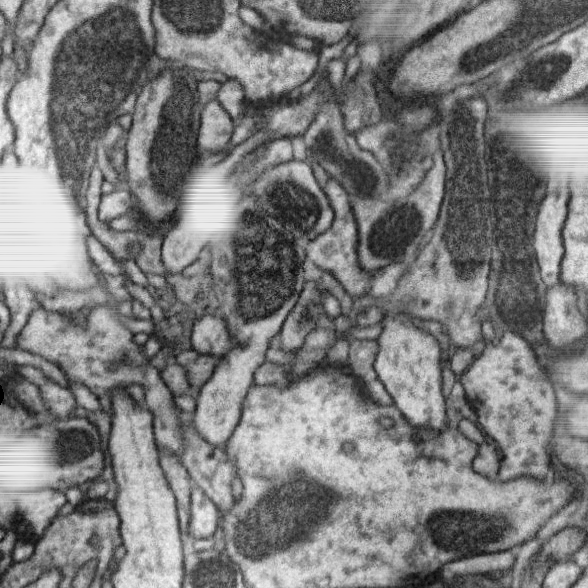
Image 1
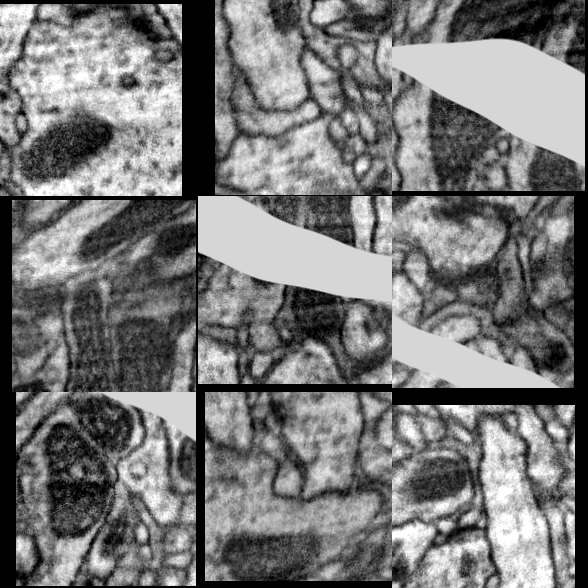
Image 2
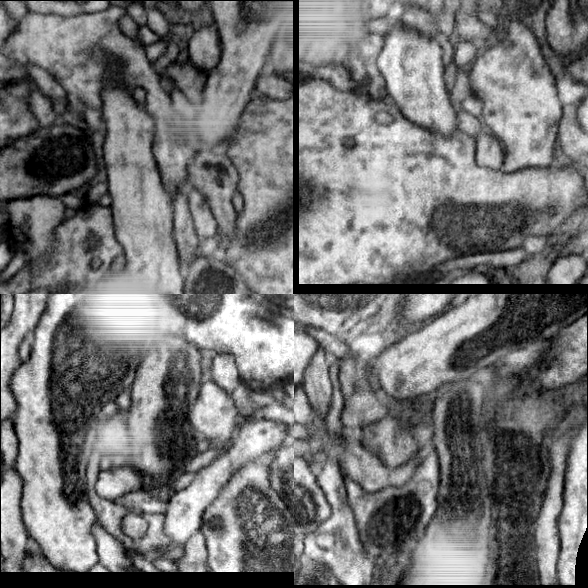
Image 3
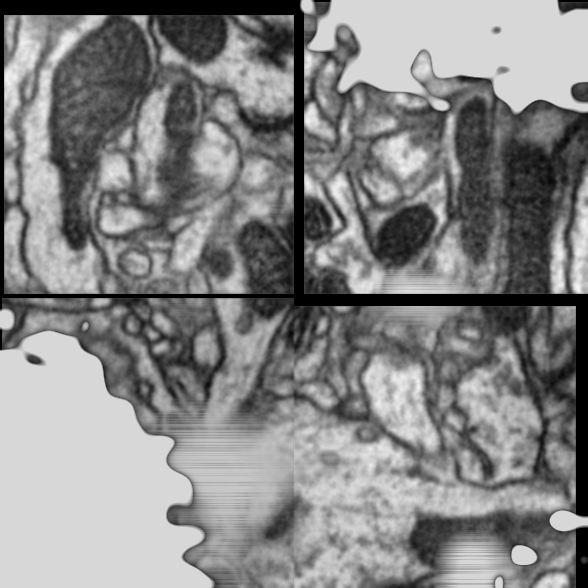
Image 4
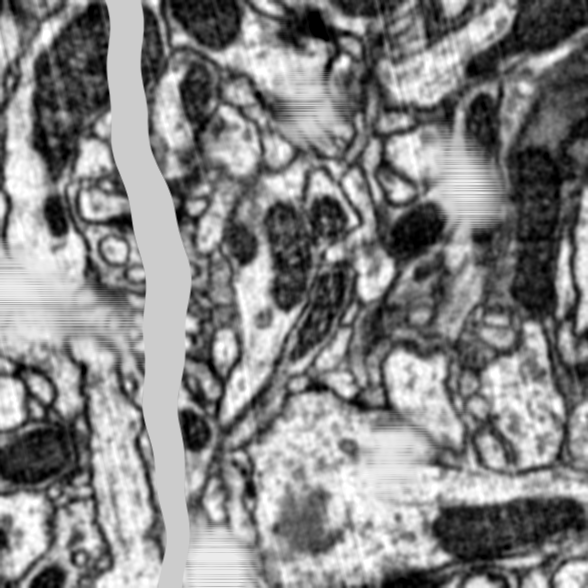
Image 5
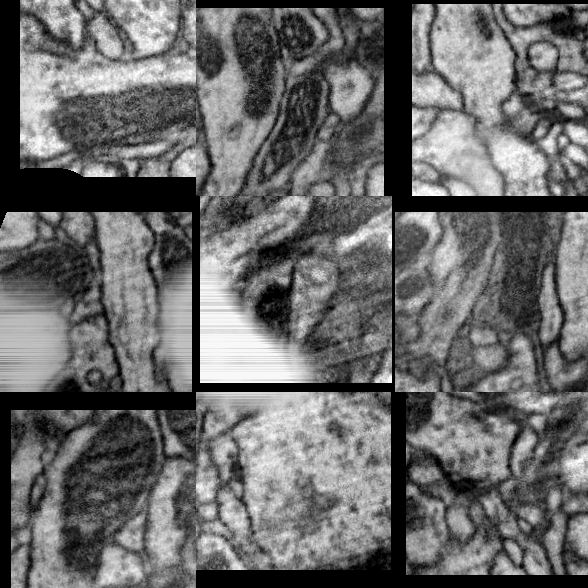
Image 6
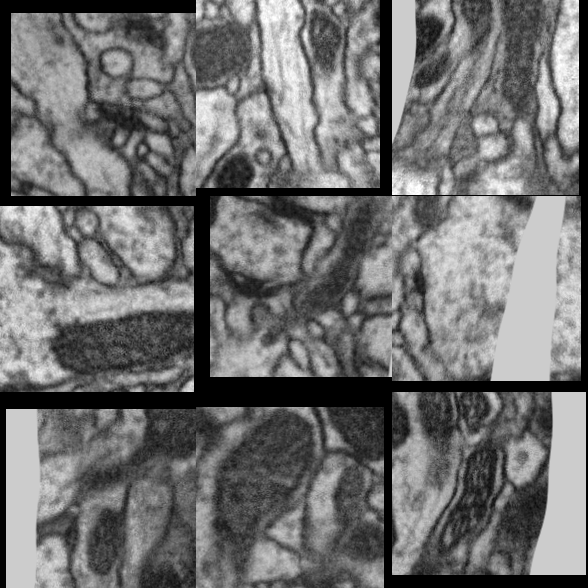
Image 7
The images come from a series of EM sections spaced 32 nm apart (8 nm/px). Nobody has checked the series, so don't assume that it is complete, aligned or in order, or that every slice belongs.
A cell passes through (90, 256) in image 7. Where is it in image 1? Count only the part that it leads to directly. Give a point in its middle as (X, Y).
(487, 462)

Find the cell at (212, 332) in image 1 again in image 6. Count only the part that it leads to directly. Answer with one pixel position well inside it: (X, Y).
(196, 166)

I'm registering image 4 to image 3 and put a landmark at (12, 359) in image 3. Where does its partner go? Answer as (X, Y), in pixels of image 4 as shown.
(15, 97)

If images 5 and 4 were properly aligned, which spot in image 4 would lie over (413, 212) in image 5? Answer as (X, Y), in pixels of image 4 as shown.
(400, 216)

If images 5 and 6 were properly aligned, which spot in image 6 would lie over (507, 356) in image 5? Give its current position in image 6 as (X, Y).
(495, 373)

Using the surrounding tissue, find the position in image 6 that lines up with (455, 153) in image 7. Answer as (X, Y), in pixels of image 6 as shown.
(451, 365)

